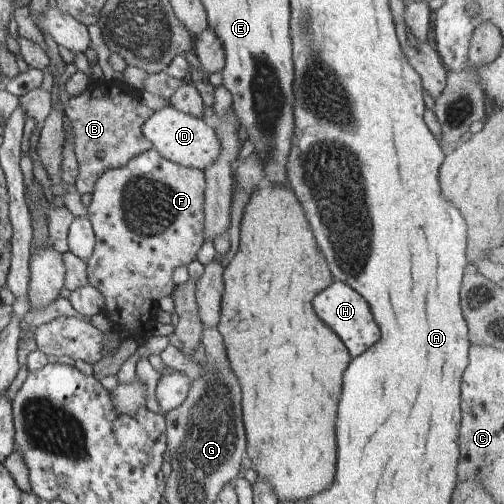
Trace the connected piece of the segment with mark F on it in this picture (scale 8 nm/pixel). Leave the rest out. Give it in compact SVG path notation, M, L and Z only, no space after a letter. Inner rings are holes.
M148 149L146 152L137 154L130 159L128 164L115 169L108 169L95 184L93 200L91 206L87 207L87 218L91 222L95 234L95 247L92 256L87 260L88 284L96 287L105 298L105 308L103 314L114 321L116 330L133 332L134 337L142 336L148 332L154 332L156 325L156 311L159 308L158 301L164 296L171 296L175 284L172 281L172 272L178 266L188 266L190 262L196 260L196 254L200 252L205 241L205 172L202 169L187 167L177 162L164 158L156 149Z

